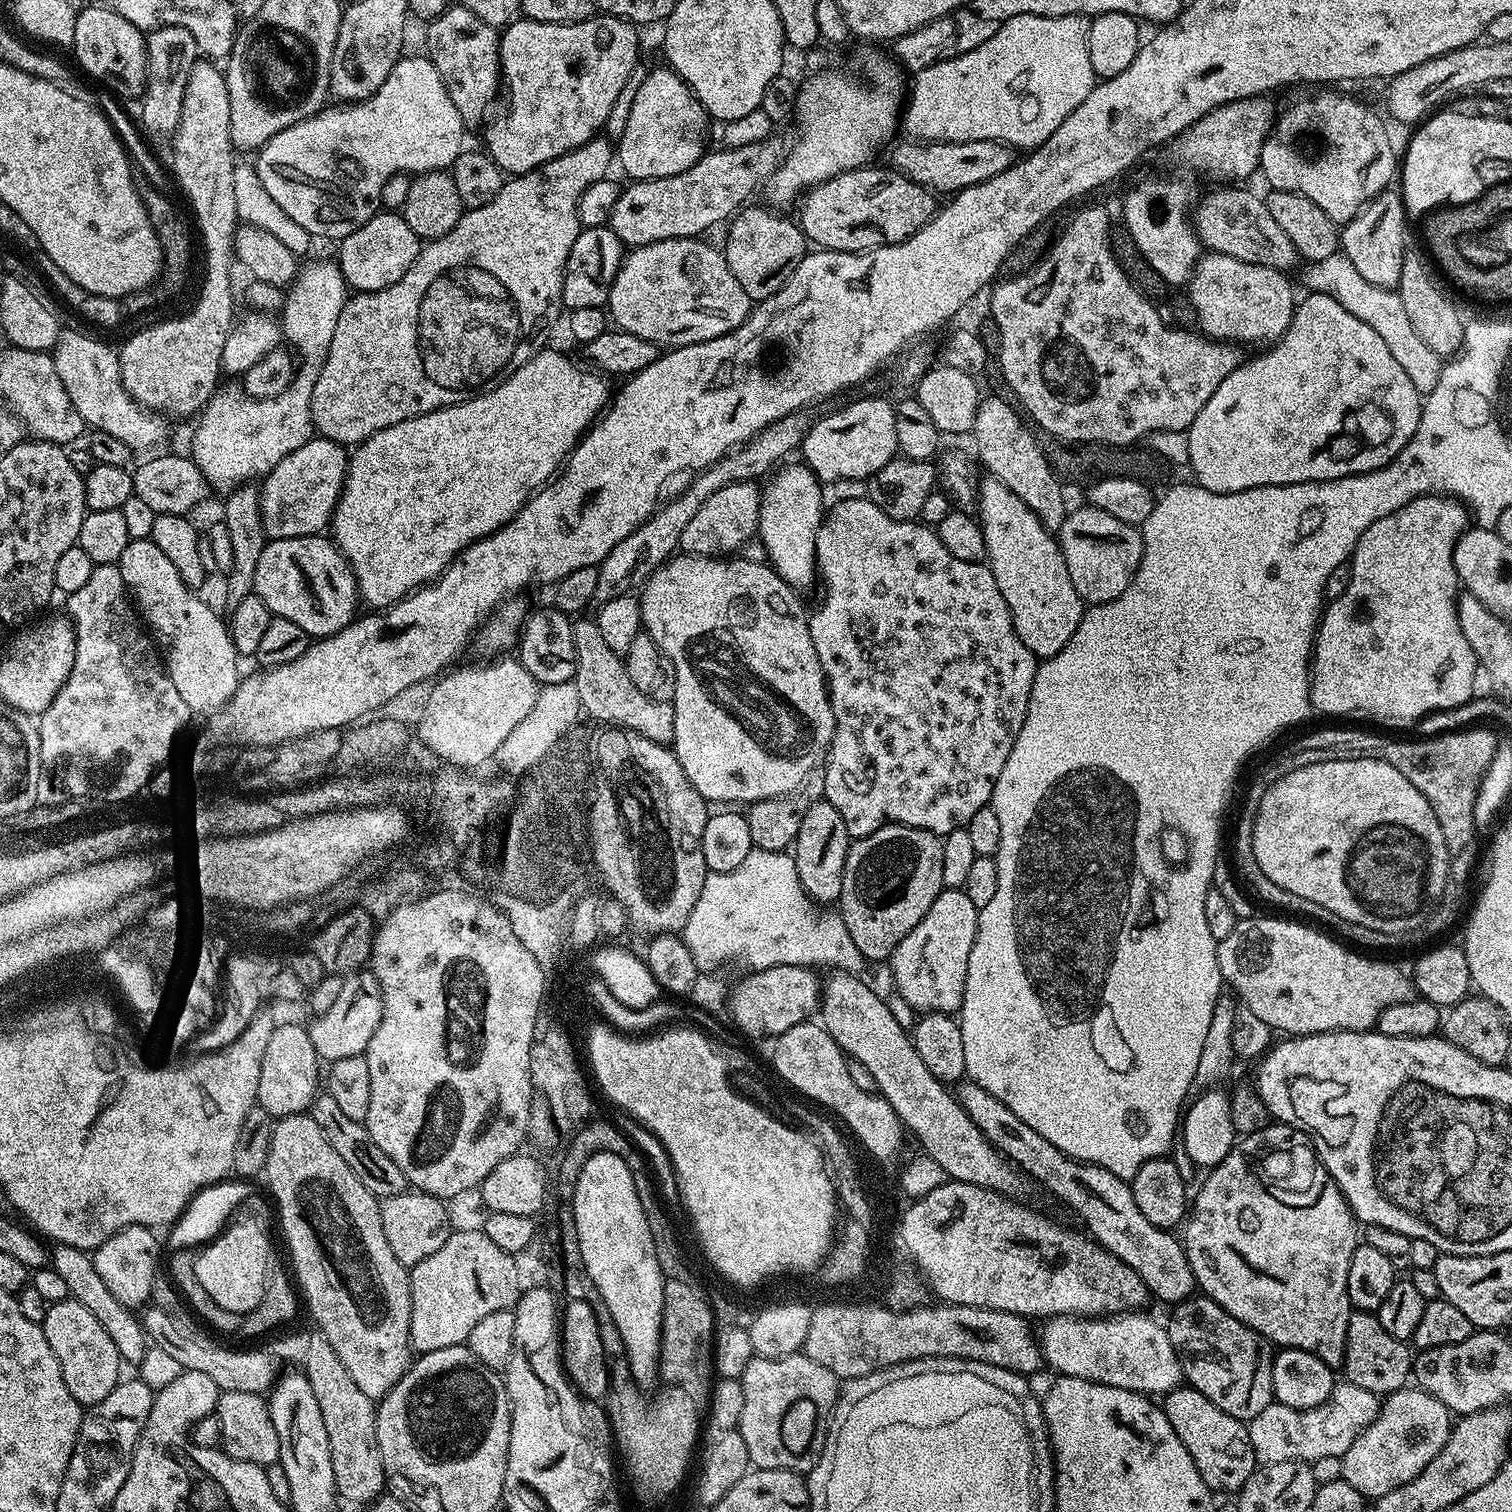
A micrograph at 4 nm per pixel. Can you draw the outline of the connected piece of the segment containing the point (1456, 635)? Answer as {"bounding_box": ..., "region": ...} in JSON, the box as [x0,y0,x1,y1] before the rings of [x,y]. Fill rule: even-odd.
{"bounding_box":[1310,494,1478,722],"region":[[[1429,494],[1414,498],[1406,506],[1394,510],[1394,514],[1386,514],[1386,518],[1378,518],[1378,522],[1374,522],[1374,526],[1370,526],[1364,531],[1350,557],[1352,570],[1350,582],[1344,593],[1323,609],[1316,629],[1316,642],[1312,650],[1310,665],[1312,681],[1310,698],[1313,709],[1317,713],[1321,712],[1324,716],[1345,716],[1348,719],[1345,721],[1348,722],[1362,722],[1358,720],[1411,720],[1411,722],[1416,722],[1421,717],[1427,716],[1428,713],[1446,711],[1448,708],[1463,705],[1469,684],[1478,675],[1478,661],[1470,642],[1466,642],[1466,634],[1462,632],[1460,625],[1458,597],[1462,591],[1462,585],[1452,559],[1458,538],[1463,536],[1469,527],[1470,512],[1461,501],[1448,494]]]}

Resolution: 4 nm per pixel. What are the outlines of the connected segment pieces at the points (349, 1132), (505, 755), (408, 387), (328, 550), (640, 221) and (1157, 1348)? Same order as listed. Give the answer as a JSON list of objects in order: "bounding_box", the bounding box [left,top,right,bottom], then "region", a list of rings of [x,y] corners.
[{"bounding_box":[310,1095,409,1198],"region":[[[317,1095],[315,1102],[312,1103],[310,1114],[314,1118],[314,1122],[318,1122],[318,1126],[322,1126],[322,1134],[326,1134],[326,1142],[330,1142],[330,1146],[334,1146],[334,1150],[338,1150],[339,1156],[346,1161],[346,1166],[350,1166],[350,1170],[354,1170],[354,1174],[358,1174],[358,1178],[362,1182],[362,1186],[366,1186],[366,1190],[370,1190],[378,1198],[383,1198],[403,1192],[409,1187],[408,1179],[402,1174],[402,1170],[398,1170],[398,1166],[394,1166],[392,1159],[379,1148],[378,1142],[374,1142],[374,1138],[370,1138],[368,1129],[364,1127],[363,1123],[349,1118],[339,1108],[338,1102],[334,1102],[332,1096]]]},{"bounding_box":[495,681,581,778],"region":[[[575,681],[543,685],[537,691],[534,708],[522,718],[518,726],[502,742],[496,751],[495,761],[515,778],[525,775],[561,743],[560,738],[573,726],[581,714],[581,698]]]},{"bounding_box":[310,138,613,446],"region":[[[593,138],[534,170],[505,179],[502,190],[498,190],[498,194],[490,202],[486,202],[486,206],[467,209],[454,226],[454,230],[450,230],[450,234],[437,240],[427,241],[421,247],[414,266],[410,266],[410,270],[406,270],[406,274],[402,274],[402,278],[398,278],[394,286],[386,286],[377,292],[357,292],[349,295],[342,306],[342,314],[338,314],[338,326],[334,326],[334,338],[330,338],[328,357],[322,366],[322,374],[318,374],[318,382],[314,382],[314,394],[310,394],[310,418],[313,429],[328,440],[345,446],[355,446],[370,438],[378,430],[386,430],[386,426],[406,422],[410,418],[451,404],[461,404],[464,400],[494,390],[506,378],[510,378],[510,374],[514,374],[518,366],[522,366],[532,357],[534,351],[532,343],[539,338],[540,332],[546,331],[555,322],[556,315],[562,312],[560,295],[564,281],[564,267],[576,236],[582,231],[576,207],[590,185],[609,175],[608,167],[611,164],[613,167],[613,145],[607,139]]]},{"bounding_box":[252,534,358,638],"region":[[[324,534],[268,540],[254,569],[252,590],[273,616],[290,618],[310,638],[338,634],[358,616],[356,575],[340,549]]]},{"bounding_box":[607,138,786,249],"region":[[[769,138],[760,142],[750,142],[750,146],[738,146],[737,148],[721,147],[721,152],[705,151],[690,170],[682,170],[682,174],[674,174],[670,178],[658,178],[657,180],[638,180],[629,183],[621,191],[620,197],[614,202],[614,206],[608,211],[607,227],[611,228],[620,243],[629,249],[641,248],[654,242],[663,240],[677,240],[678,238],[693,238],[704,234],[707,228],[715,224],[723,225],[745,203],[744,200],[756,187],[763,185],[786,155],[786,144],[777,138]]]},{"bounding_box":[1038,1310,1181,1394],"region":[[[1125,1310],[1095,1318],[1053,1316],[1045,1319],[1038,1341],[1043,1363],[1062,1376],[1081,1376],[1122,1390],[1167,1394],[1181,1387],[1180,1360],[1168,1337],[1167,1327],[1140,1310]]]}]

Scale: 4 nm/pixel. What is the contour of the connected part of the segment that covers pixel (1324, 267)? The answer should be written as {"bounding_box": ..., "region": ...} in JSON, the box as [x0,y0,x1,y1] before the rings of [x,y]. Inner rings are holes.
{"bounding_box":[1304,252,1443,396],"region":[[[1337,252],[1329,258],[1313,261],[1307,265],[1304,282],[1305,289],[1311,292],[1326,293],[1334,298],[1343,309],[1349,310],[1368,326],[1386,343],[1394,360],[1406,371],[1414,386],[1422,396],[1431,393],[1440,381],[1440,374],[1443,368],[1442,358],[1434,354],[1434,350],[1426,346],[1426,342],[1418,337],[1414,326],[1410,323],[1409,315],[1403,309],[1403,303],[1399,293],[1395,289],[1382,288],[1366,282],[1354,264],[1350,262],[1343,253]]]}

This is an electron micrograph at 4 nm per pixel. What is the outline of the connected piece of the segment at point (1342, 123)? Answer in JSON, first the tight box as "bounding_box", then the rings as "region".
{"bounding_box":[1259,90,1398,226],"region":[[[1320,90],[1317,96],[1304,96],[1301,100],[1296,100],[1288,109],[1281,111],[1277,115],[1274,121],[1274,127],[1271,132],[1268,133],[1266,142],[1262,146],[1262,152],[1260,154],[1260,167],[1259,171],[1264,172],[1266,179],[1272,183],[1271,187],[1277,192],[1297,192],[1302,194],[1306,198],[1310,198],[1310,202],[1314,202],[1314,206],[1322,206],[1322,210],[1326,210],[1326,214],[1330,214],[1330,218],[1338,226],[1343,226],[1348,221],[1353,220],[1357,214],[1360,213],[1360,209],[1364,207],[1368,201],[1372,200],[1377,194],[1385,191],[1389,187],[1388,184],[1392,180],[1392,171],[1397,171],[1398,168],[1398,156],[1392,153],[1392,140],[1388,137],[1388,132],[1384,129],[1384,124],[1380,121],[1380,116],[1376,112],[1371,112],[1366,105],[1360,101],[1355,100],[1352,96],[1343,96],[1340,92],[1328,92],[1332,90]]]}

